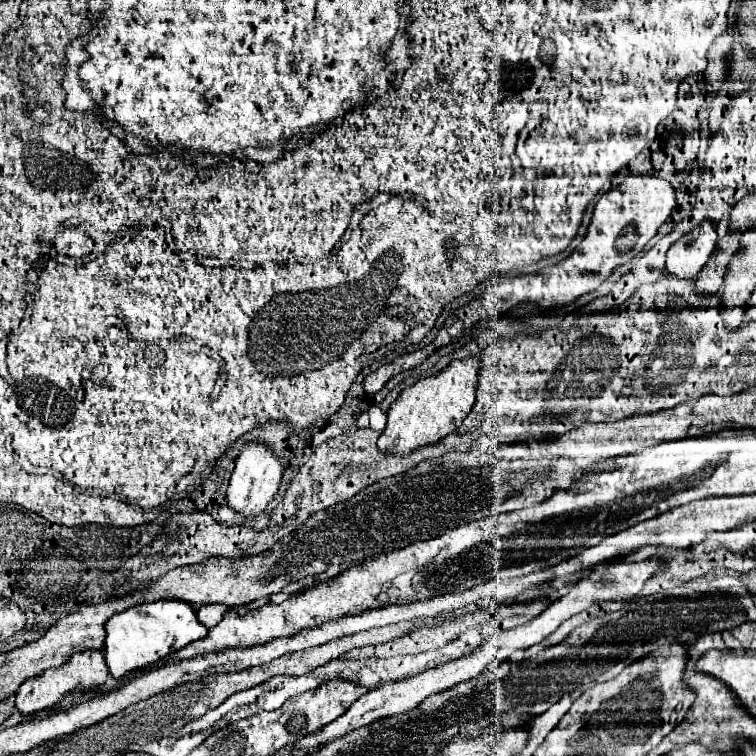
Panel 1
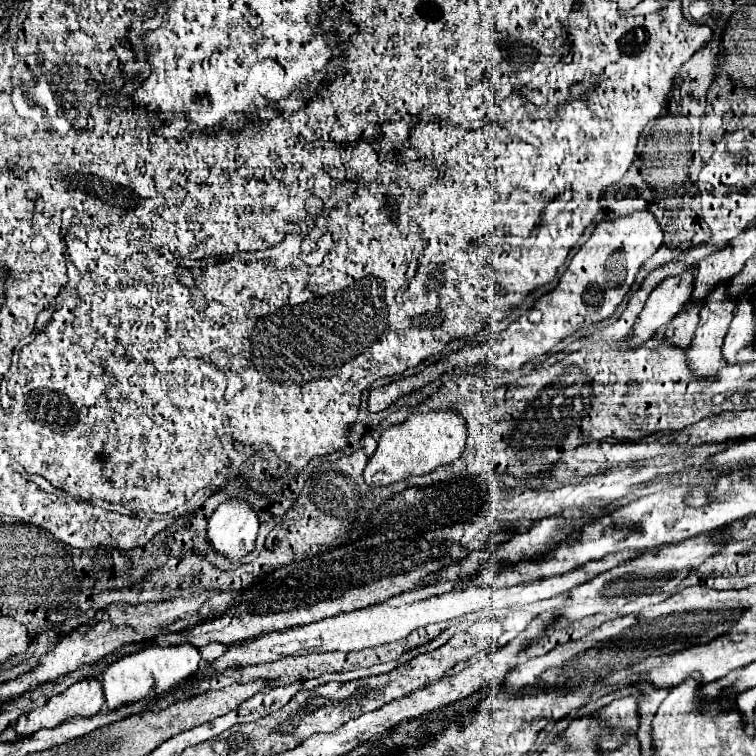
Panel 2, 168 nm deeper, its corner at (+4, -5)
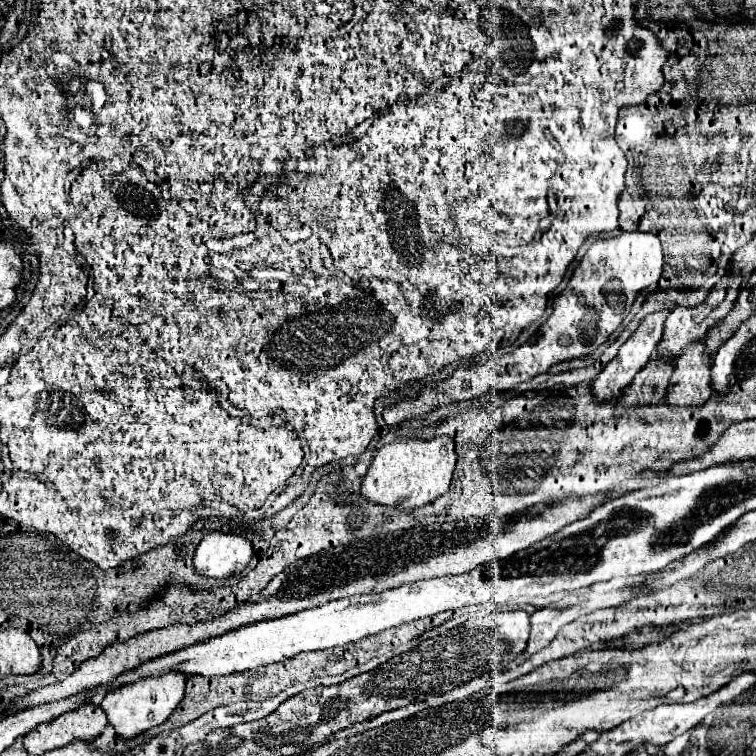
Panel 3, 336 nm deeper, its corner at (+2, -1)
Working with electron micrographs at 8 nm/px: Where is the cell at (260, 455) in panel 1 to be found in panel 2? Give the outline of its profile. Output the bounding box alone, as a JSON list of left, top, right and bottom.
[207,501,259,561]

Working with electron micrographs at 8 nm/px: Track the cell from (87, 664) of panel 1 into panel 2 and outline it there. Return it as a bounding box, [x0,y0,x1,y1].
[17,679,105,737]

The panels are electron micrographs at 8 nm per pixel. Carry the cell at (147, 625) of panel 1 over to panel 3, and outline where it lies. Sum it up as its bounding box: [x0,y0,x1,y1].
[101,671,187,739]

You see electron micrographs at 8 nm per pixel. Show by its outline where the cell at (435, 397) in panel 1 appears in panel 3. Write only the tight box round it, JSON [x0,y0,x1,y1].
[361,435,457,509]

